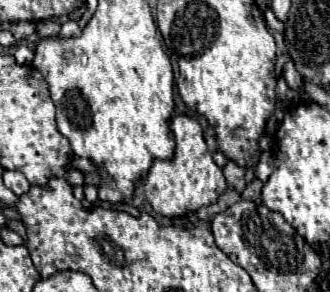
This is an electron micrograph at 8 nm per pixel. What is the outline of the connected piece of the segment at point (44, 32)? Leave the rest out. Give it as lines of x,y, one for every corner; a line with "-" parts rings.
43,20
43,22
37,22
37,34
41,38
59,34
59,30
61,30
61,22
59,20

